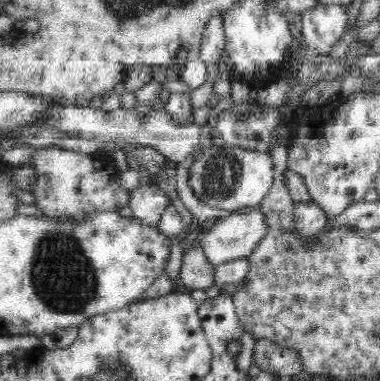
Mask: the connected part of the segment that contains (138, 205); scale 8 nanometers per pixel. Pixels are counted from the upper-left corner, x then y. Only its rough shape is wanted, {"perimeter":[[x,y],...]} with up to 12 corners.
{"perimeter":[[157,186],[132,190],[134,219],[157,228],[170,198]]}

